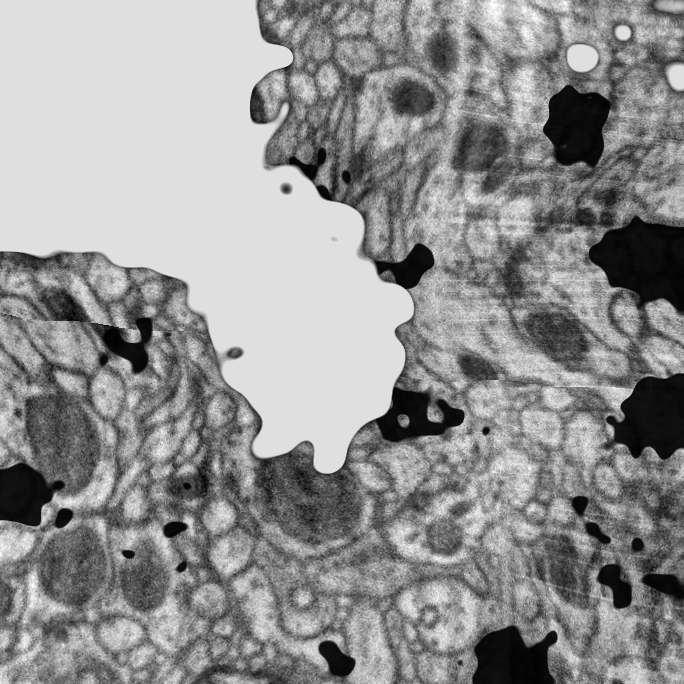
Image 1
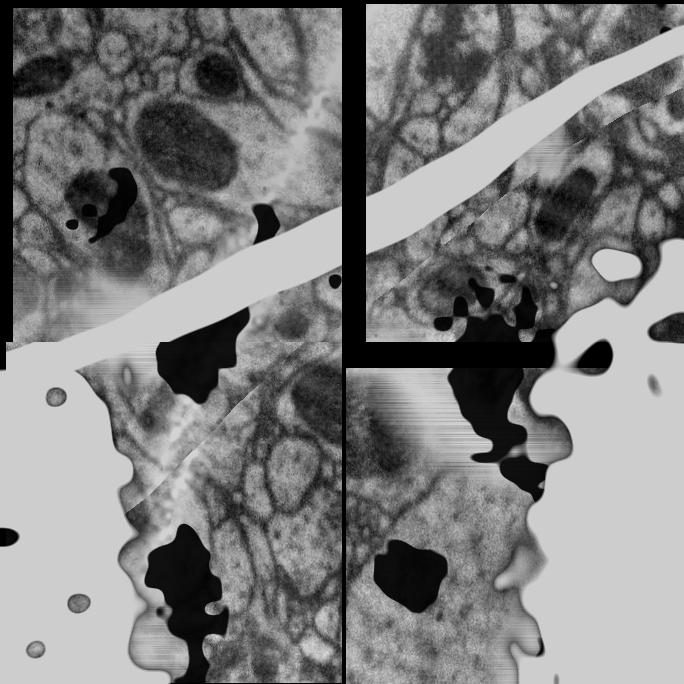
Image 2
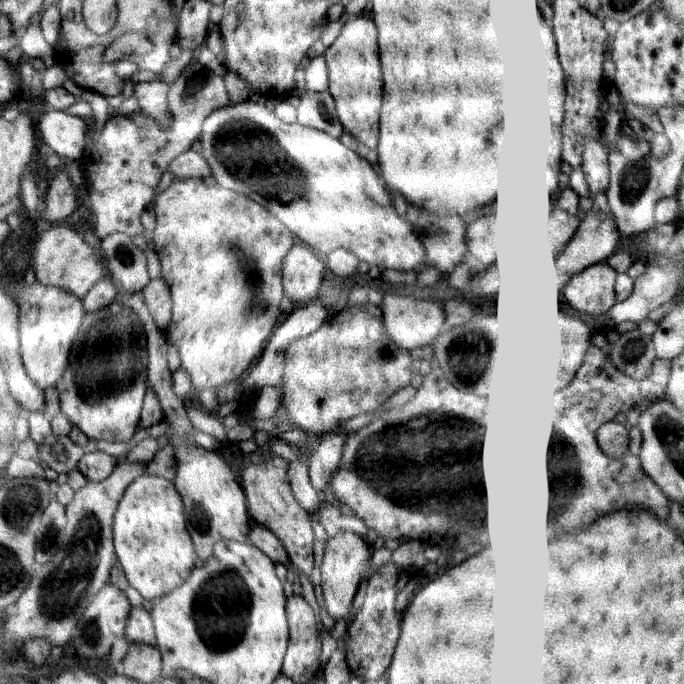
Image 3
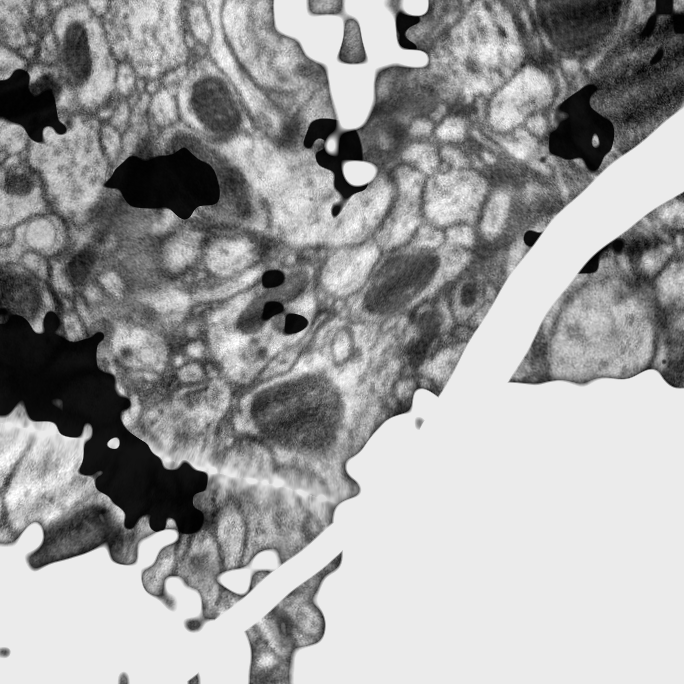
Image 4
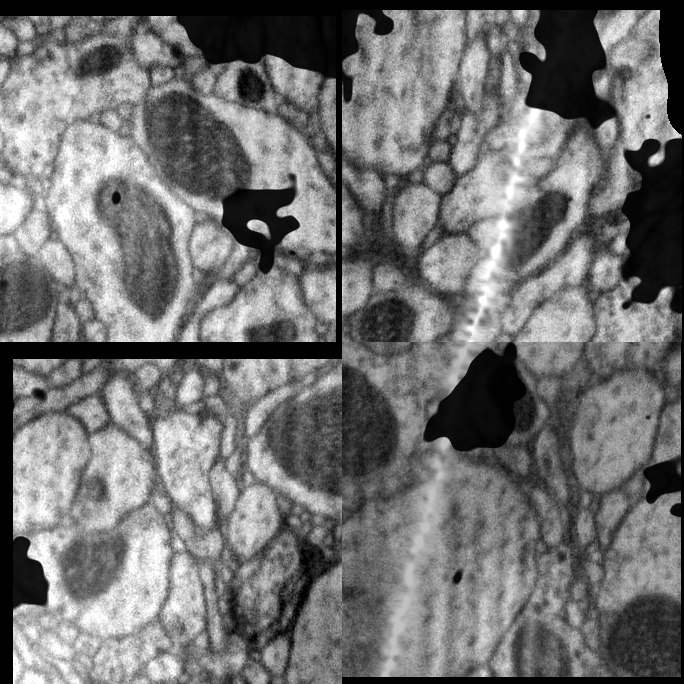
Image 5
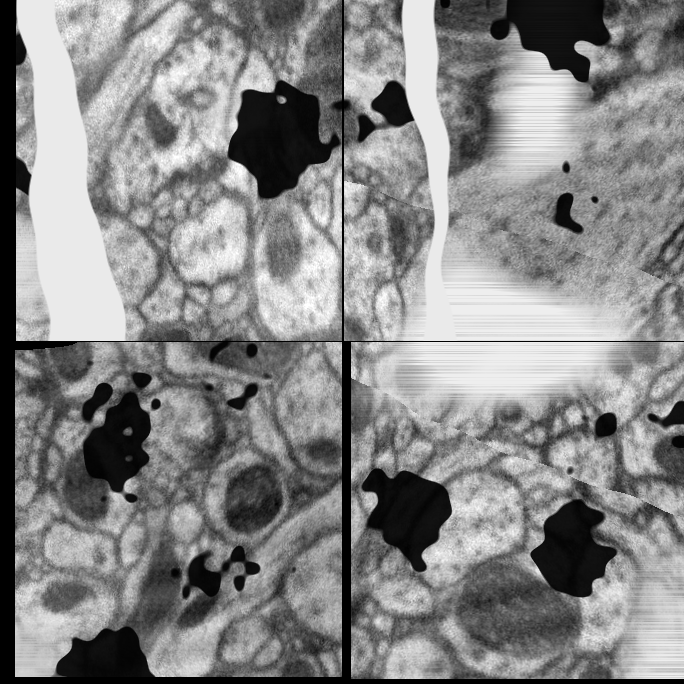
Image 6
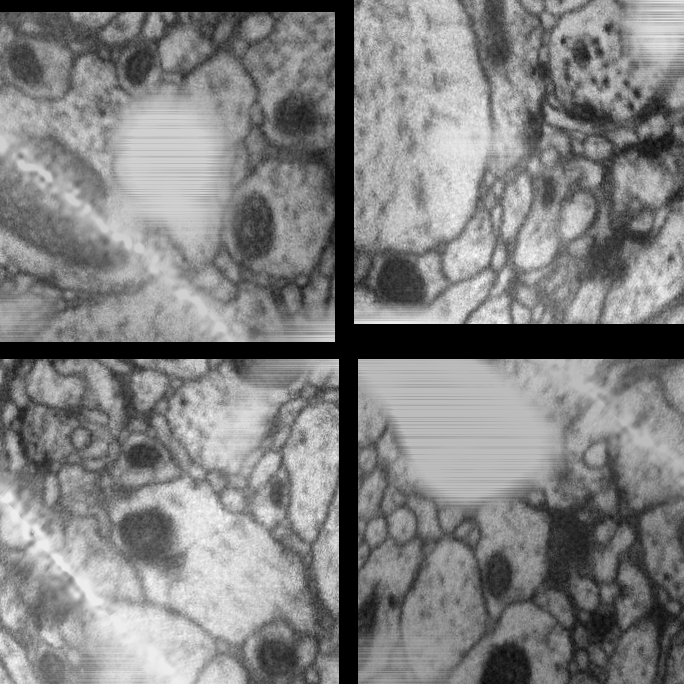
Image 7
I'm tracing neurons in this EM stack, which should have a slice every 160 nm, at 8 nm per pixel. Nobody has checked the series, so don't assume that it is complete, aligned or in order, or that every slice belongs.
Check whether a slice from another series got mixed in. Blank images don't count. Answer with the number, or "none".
1

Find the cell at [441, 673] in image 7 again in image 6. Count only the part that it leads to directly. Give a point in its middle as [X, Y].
[478, 515]

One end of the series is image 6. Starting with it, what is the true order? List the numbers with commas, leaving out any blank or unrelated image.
6, 4, 2, 5, 3, 7

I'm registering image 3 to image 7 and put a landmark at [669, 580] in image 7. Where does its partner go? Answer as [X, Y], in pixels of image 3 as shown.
[365, 512]

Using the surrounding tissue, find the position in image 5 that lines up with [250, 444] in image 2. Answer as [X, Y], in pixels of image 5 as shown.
[218, 473]

